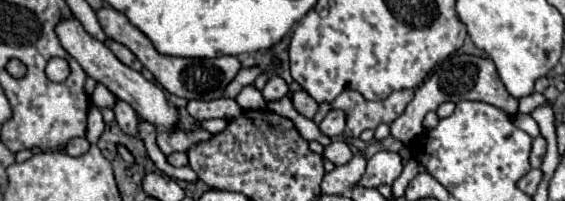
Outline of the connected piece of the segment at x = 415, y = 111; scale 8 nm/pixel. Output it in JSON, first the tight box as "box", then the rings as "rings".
{"box":[390,53,518,145],"rings":[[[458,53],[458,55],[448,57],[442,65],[438,65],[434,69],[434,73],[416,89],[414,99],[410,101],[406,111],[390,125],[390,131],[404,145],[412,145],[412,141],[416,141],[416,137],[420,137],[420,133],[424,133],[422,121],[424,121],[424,115],[428,111],[436,111],[438,105],[442,105],[446,101],[458,103],[458,101],[464,101],[464,99],[490,103],[490,105],[502,109],[504,113],[508,113],[510,117],[518,113],[518,99],[512,97],[506,91],[504,83],[500,81],[500,75],[498,75],[498,69],[496,69],[494,61],[490,57],[476,57],[476,55]]]}

